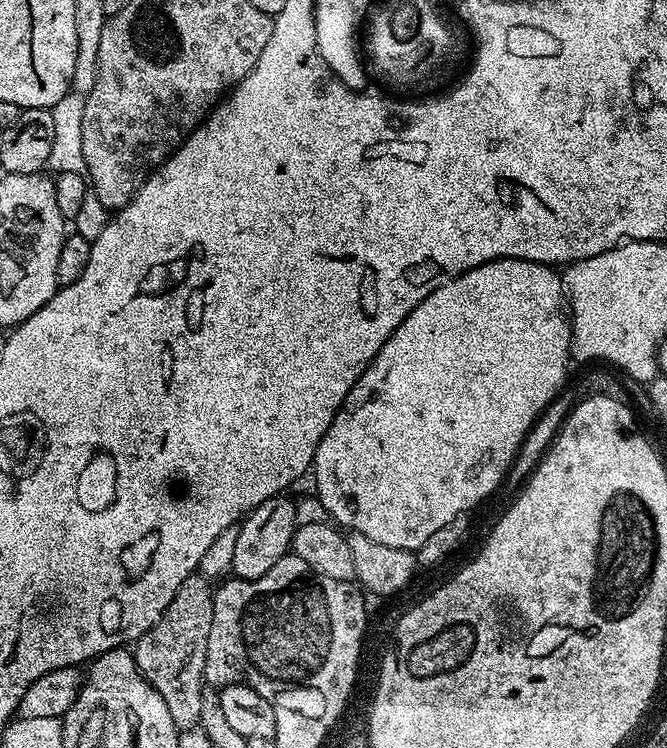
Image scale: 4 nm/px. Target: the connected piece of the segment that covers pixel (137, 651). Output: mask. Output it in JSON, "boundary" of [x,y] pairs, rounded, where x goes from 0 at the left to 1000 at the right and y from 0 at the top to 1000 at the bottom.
{"boundary":[[[291,767],[273,778],[267,794],[249,810],[243,826],[219,848],[213,848],[201,858],[201,876],[207,896],[237,922],[243,930],[243,939],[249,939],[249,949],[255,952],[255,960],[264,967],[265,975],[276,973],[292,975],[300,967],[300,955],[303,952],[303,928],[309,922],[309,910],[306,908],[306,892],[309,890],[309,864],[315,858],[315,832],[321,826],[321,795],[319,782],[310,770]]]}

